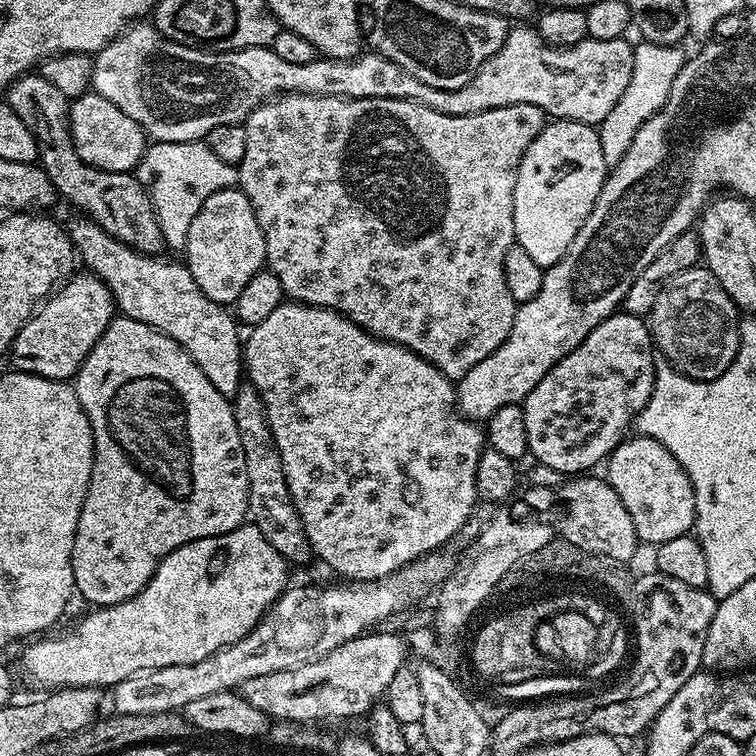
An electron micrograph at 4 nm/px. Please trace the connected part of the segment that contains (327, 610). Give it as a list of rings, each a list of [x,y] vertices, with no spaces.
[[[437,550],[427,556],[391,572],[377,580],[362,580],[348,582],[345,588],[295,588],[289,586],[284,593],[268,608],[268,612],[238,642],[227,644],[219,648],[214,654],[202,658],[202,662],[190,662],[186,666],[162,666],[152,668],[149,672],[139,672],[122,682],[111,685],[112,708],[115,715],[120,714],[156,714],[158,712],[178,712],[183,710],[188,702],[197,701],[198,698],[209,697],[218,691],[230,692],[243,689],[243,684],[251,680],[263,681],[266,674],[274,674],[278,670],[290,670],[302,666],[306,662],[314,662],[330,650],[342,646],[342,642],[350,642],[355,636],[365,635],[369,630],[375,629],[376,624],[383,619],[390,618],[396,611],[411,608],[428,592],[428,584],[432,590],[439,589],[440,585],[452,575],[454,563],[447,556],[447,551]]]

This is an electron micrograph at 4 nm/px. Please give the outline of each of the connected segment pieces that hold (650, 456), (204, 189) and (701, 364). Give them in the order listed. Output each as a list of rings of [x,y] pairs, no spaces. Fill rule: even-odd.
[[[639,434],[633,437],[621,440],[608,457],[606,479],[622,498],[622,506],[626,506],[630,522],[634,522],[637,541],[655,546],[689,535],[696,523],[696,499],[686,470],[662,442]]]
[[[152,142],[144,149],[144,157],[134,169],[134,175],[140,185],[148,191],[154,214],[158,218],[158,226],[162,230],[165,245],[169,249],[182,250],[186,247],[186,238],[190,234],[190,222],[194,222],[194,214],[202,210],[202,202],[210,198],[210,194],[218,194],[223,188],[235,188],[238,184],[237,165],[222,162],[217,158],[214,150],[208,148],[204,142],[182,142],[181,144],[162,144]]]
[[[697,266],[665,282],[652,307],[650,331],[659,355],[661,352],[677,372],[692,380],[713,380],[738,354],[741,319],[736,303],[720,288],[718,278]]]

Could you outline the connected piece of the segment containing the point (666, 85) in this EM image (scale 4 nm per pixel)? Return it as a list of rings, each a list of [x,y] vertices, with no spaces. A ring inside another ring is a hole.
[[[639,41],[633,47],[634,63],[631,70],[630,83],[626,86],[625,93],[615,103],[614,109],[603,119],[598,126],[599,141],[602,147],[602,156],[606,164],[611,168],[621,161],[633,141],[634,134],[643,126],[656,112],[660,112],[669,97],[670,89],[674,79],[678,76],[686,59],[685,52],[677,45],[658,46],[657,43]]]

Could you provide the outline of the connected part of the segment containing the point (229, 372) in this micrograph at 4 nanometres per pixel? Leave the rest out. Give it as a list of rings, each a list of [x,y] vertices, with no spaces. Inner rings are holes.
[[[87,218],[74,221],[72,228],[70,227],[70,235],[73,249],[78,253],[79,259],[80,256],[84,259],[83,267],[99,276],[108,285],[112,291],[112,299],[116,301],[116,307],[123,315],[134,318],[138,322],[146,322],[146,326],[166,334],[171,340],[176,340],[182,346],[182,350],[190,354],[198,370],[202,370],[202,374],[210,378],[218,394],[229,398],[236,395],[246,372],[242,359],[242,332],[241,336],[239,332],[241,329],[238,327],[235,315],[225,305],[216,304],[210,298],[206,298],[206,294],[202,294],[198,282],[194,282],[190,274],[187,263],[179,259],[178,261],[163,260],[165,258],[163,255],[134,250],[118,242],[110,234],[106,234],[102,226],[98,226]]]

